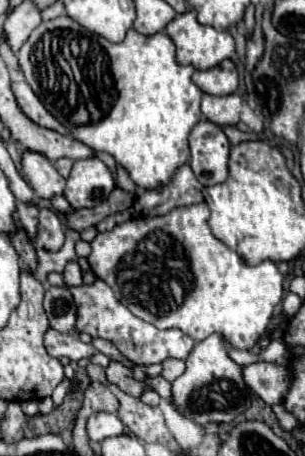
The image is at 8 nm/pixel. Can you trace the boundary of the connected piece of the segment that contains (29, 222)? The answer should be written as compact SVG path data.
M19 204L17 210L19 210L19 216L21 216L19 218L21 226L25 228L29 240L35 242L35 238L37 238L37 224L39 224L39 220L37 220L39 208L37 206L27 206L27 204Z

